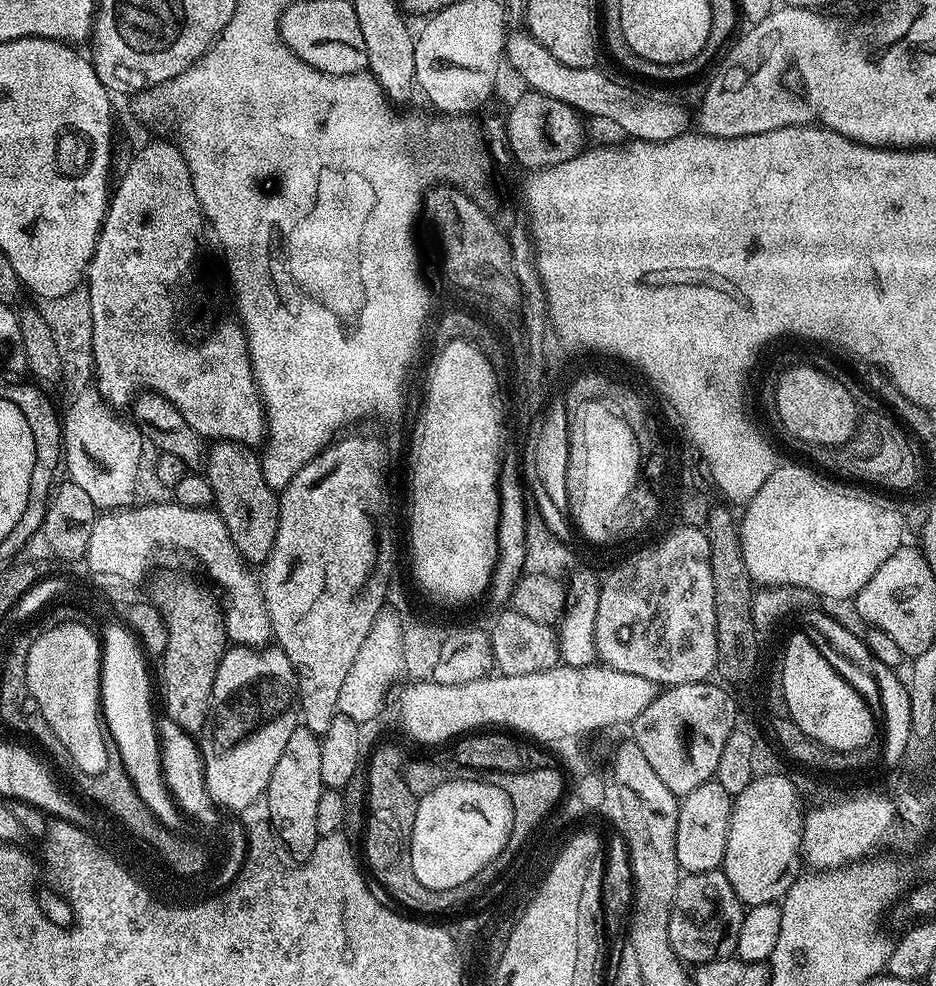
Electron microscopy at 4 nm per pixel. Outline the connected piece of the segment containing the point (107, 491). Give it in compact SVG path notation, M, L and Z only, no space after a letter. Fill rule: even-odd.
M89 386L75 393L76 401L63 415L62 431L64 443L62 445L62 464L68 473L67 479L73 480L78 486L82 486L90 502L98 510L119 510L127 508L133 503L136 496L136 479L140 476L140 459L144 456L145 441L141 433L135 427L127 428L122 421L107 405L104 398L95 387Z

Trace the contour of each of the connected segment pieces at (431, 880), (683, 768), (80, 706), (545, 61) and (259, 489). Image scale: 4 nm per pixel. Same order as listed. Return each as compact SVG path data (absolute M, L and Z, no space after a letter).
M450 778L442 786L434 786L434 790L423 793L416 802L416 817L410 846L414 878L418 878L418 882L422 882L422 886L430 890L450 890L454 886L462 886L462 882L470 882L470 878L474 878L474 874L478 874L482 866L494 862L498 854L502 854L510 838L513 822L514 810L510 806L506 790L488 783L487 779Z
M706 683L702 684L674 684L665 687L638 714L638 718L630 725L631 739L635 740L638 750L650 761L650 766L658 773L658 778L670 786L670 790L678 798L683 798L690 790L702 786L706 781L713 779L718 770L718 758L722 758L722 746L726 746L726 738L730 738L734 722L734 705L726 693L719 687L712 689Z
M67 627L49 632L40 640L32 651L32 659L28 663L29 680L36 698L44 708L45 717L49 722L49 733L56 735L56 740L68 751L68 756L76 764L75 769L81 776L98 776L108 765L110 740L102 723L100 670L96 667L96 644L92 641L85 628Z
M527 30L509 31L502 44L502 52L506 64L528 83L531 91L546 94L546 98L558 98L558 102L566 102L566 106L575 108L585 117L613 120L622 131L632 135L633 141L647 140L650 144L661 144L689 131L688 112L682 105L671 104L668 100L647 100L642 93L599 72L599 67L566 66L566 62L558 62L558 58L554 58L554 54L550 54L550 50L539 44Z
M213 443L206 452L206 475L214 490L215 511L226 522L234 546L238 546L249 565L263 566L274 546L274 538L278 538L280 498L277 489L266 482L266 474L262 474L261 457L252 452L255 451L243 444Z

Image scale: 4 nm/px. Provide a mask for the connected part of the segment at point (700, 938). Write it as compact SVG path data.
M723 870L681 875L670 910L670 946L688 966L731 960L736 956L738 930L742 930L745 911L745 905L740 903L738 894L734 894L734 886L730 886Z

